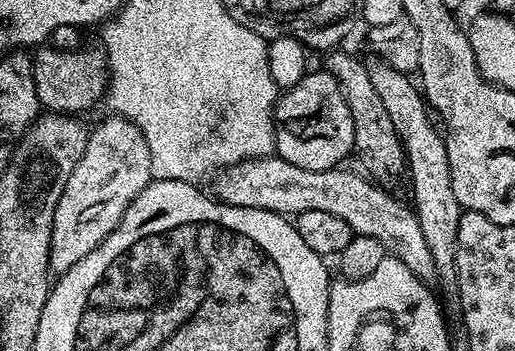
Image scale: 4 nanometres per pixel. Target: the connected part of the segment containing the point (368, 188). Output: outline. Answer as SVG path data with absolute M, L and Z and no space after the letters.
M278 157L246 159L243 163L235 163L218 172L214 180L214 194L221 203L265 209L288 217L309 213L309 209L333 213L341 217L341 221L345 221L354 234L377 237L377 241L381 241L388 252L405 264L418 279L434 280L433 253L429 251L429 244L421 234L421 225L414 210L406 202L403 204L389 192L382 191L379 188L382 186L366 174L363 176L355 171L343 170L342 166L320 171L301 169L301 165L293 165Z

